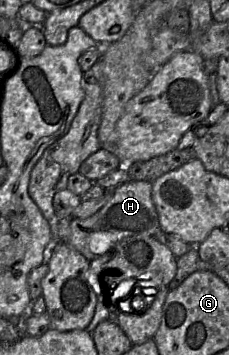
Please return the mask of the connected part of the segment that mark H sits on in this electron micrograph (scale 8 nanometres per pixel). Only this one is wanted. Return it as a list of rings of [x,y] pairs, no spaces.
[[[129,180],[110,192],[109,200],[94,215],[85,219],[72,219],[64,242],[91,261],[106,254],[124,238],[137,235],[155,236],[161,230],[152,199],[152,182]]]

